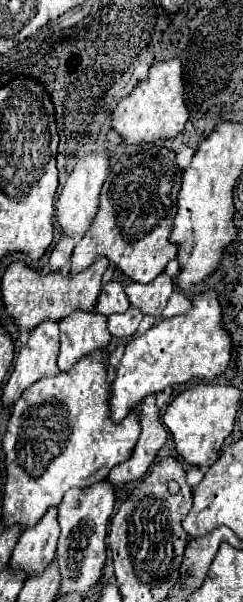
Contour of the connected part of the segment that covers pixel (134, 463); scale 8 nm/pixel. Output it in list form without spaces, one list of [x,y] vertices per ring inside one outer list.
[[[146,398],[146,402],[142,402],[140,406],[140,438],[138,444],[134,448],[134,454],[128,462],[124,462],[122,466],[116,466],[114,470],[110,470],[110,484],[122,486],[122,484],[130,484],[134,480],[140,480],[150,464],[154,462],[158,450],[164,446],[166,442],[166,430],[158,418],[158,408],[156,408],[156,398]]]

